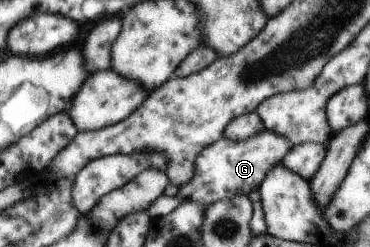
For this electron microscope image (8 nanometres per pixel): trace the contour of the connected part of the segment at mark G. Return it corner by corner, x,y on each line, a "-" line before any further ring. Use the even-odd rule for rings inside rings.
264,129
246,141
232,141
224,137
205,147
196,156
196,173
194,177
181,185
177,196
184,200
196,201
202,205
210,205
215,201
228,199
235,195
249,196
252,191
259,189
266,179
268,171
278,166
282,158
294,147
286,137

